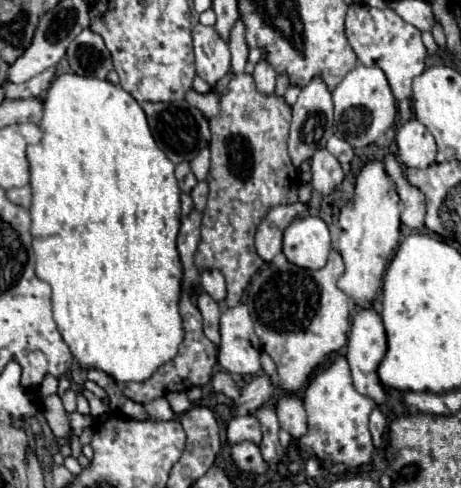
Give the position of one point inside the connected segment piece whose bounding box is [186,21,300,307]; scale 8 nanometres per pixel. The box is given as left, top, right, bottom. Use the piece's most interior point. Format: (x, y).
(251, 172)

